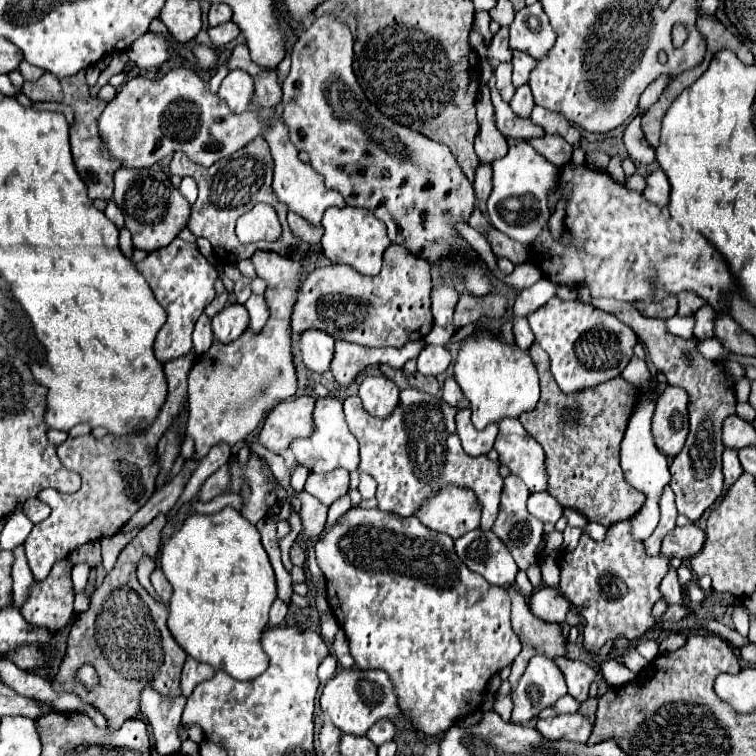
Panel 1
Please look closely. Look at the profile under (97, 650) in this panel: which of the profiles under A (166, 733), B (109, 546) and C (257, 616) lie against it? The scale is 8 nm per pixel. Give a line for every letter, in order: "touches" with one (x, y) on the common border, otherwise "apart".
A: touches (156, 692)
B: touches (120, 551)
C: touches (172, 634)

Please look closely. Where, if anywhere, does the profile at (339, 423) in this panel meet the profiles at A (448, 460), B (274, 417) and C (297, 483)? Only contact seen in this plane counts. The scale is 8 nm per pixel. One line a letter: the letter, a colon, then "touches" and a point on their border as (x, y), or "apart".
A: touches (352, 434)
B: touches (313, 426)
C: touches (304, 466)

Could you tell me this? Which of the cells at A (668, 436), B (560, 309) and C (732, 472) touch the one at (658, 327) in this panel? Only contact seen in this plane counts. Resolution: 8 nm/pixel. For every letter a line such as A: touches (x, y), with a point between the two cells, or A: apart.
A: touches (688, 413)
B: touches (618, 318)
C: touches (721, 469)

